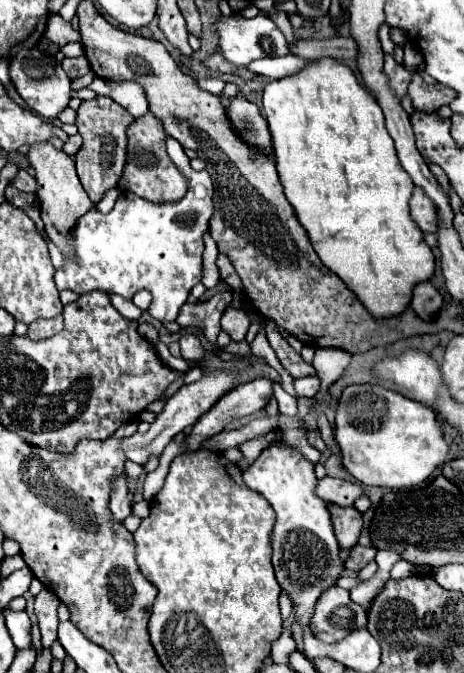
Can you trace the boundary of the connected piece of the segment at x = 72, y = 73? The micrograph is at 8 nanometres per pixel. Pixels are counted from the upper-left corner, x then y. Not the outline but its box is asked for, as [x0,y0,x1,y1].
[62,56,90,80]

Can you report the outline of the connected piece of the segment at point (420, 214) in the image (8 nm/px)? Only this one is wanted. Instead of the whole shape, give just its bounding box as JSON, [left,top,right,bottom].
[410,188,436,232]

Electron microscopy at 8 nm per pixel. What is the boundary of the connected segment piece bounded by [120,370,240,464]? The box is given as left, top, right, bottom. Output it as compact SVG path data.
M216 370L216 372L204 374L200 380L192 382L192 384L184 384L174 396L170 396L170 398L166 400L164 410L156 416L154 424L150 426L150 430L148 430L146 434L134 434L134 436L128 436L128 438L122 438L122 440L120 440L122 452L126 454L128 460L138 462L138 464L146 464L146 460L148 460L152 454L160 456L162 450L166 448L166 444L168 444L178 432L182 432L186 426L194 426L196 420L198 420L204 412L208 412L222 396L226 396L228 392L232 392L238 384L240 384L240 372L236 372L236 370Z

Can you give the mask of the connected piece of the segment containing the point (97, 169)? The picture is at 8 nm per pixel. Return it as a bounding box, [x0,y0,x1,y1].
[76,96,134,204]

